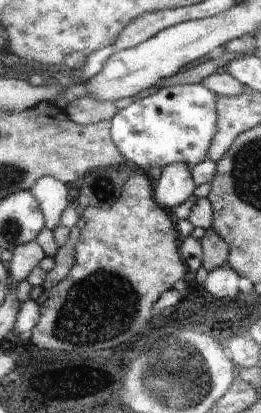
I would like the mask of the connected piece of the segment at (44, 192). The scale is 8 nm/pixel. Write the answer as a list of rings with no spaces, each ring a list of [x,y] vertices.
[[[43,177],[30,188],[41,205],[43,216],[46,216],[47,228],[51,230],[59,226],[63,211],[71,206],[67,201],[69,187],[56,178]]]

